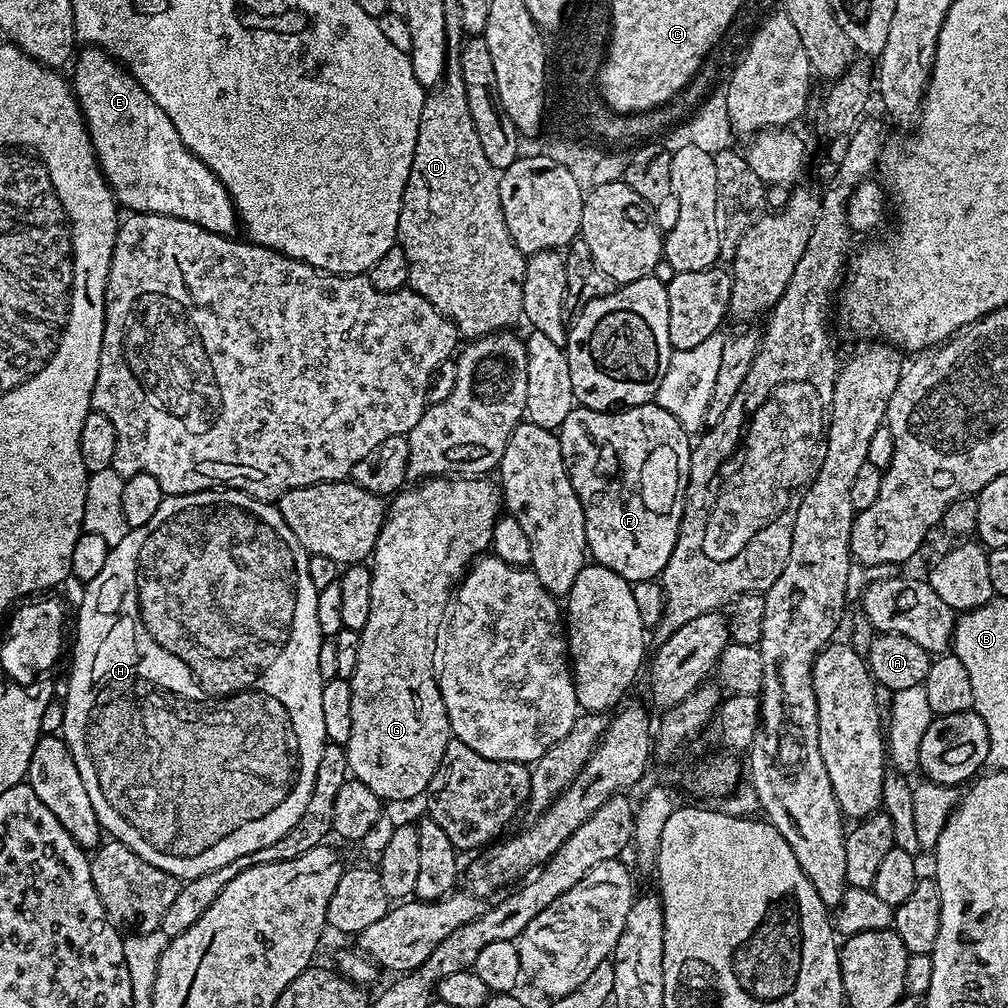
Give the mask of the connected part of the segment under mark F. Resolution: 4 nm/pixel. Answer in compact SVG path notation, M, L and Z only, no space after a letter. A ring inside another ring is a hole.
M649 402L607 412L576 406L566 415L558 435L574 494L578 494L578 502L582 502L591 559L629 582L656 580L666 562L670 562L684 513L684 491L688 488L694 447L689 433L684 431L674 414L666 414L666 410Z

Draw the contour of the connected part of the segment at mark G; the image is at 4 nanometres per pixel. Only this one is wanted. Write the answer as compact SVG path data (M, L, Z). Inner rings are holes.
M428 478L412 489L401 491L387 509L376 549L371 554L370 618L359 632L358 666L350 681L350 742L346 751L349 773L358 782L370 786L381 801L423 797L430 778L434 778L434 770L442 762L442 754L446 754L448 741L453 739L440 693L438 645L454 589L473 561L489 551L496 521L502 515L502 493L490 481L488 478Z

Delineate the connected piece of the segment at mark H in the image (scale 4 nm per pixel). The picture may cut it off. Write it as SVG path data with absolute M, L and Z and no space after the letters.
M233 488L209 490L206 492L191 492L181 496L165 496L162 506L154 513L154 518L146 522L146 526L129 528L122 542L110 547L106 564L98 576L86 584L84 597L80 600L80 617L76 620L76 649L72 652L72 677L68 680L68 697L63 697L65 722L62 729L62 739L67 744L74 758L74 766L78 766L78 774L82 774L82 786L86 786L86 794L90 794L90 806L94 806L94 814L98 818L101 829L111 839L121 840L138 858L150 862L150 866L158 866L158 870L166 870L166 874L175 876L177 880L193 880L202 874L210 874L210 870L218 870L218 866L226 866L246 854L254 854L282 838L302 818L302 810L306 810L306 802L310 802L310 794L314 786L314 774L318 770L318 758L322 758L322 750L326 743L324 727L322 726L322 690L324 681L319 676L318 654L322 641L318 630L318 598L314 582L310 582L308 569L309 552L294 538L294 530L286 526L279 507L266 500L256 500Z

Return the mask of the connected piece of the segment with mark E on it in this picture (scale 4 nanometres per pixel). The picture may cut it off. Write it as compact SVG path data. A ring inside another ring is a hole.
M81 47L75 57L75 64L76 73L70 76L70 83L76 93L76 101L80 104L80 112L84 115L84 125L88 127L96 160L104 177L112 185L117 205L121 209L128 208L124 210L129 213L153 212L182 218L186 222L194 222L206 230L216 232L219 236L232 236L235 228L238 228L238 217L226 186L222 186L219 178L184 145L166 110L162 110L162 106L158 106L158 102L154 102L154 98L146 94L144 87L123 63L109 56L103 48Z

